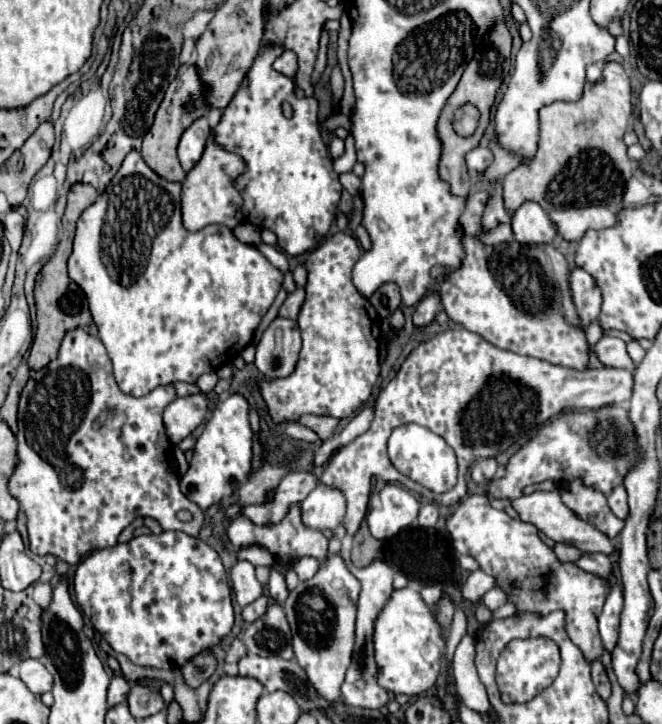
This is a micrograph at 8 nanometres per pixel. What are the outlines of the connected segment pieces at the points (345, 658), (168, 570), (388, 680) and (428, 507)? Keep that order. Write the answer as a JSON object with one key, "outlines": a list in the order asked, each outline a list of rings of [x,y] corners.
{"outlines":[[[[336,553],[322,559],[316,575],[300,583],[282,605],[292,627],[292,647],[298,665],[306,671],[318,695],[332,705],[340,701],[340,685],[352,659],[358,593],[360,581],[348,571],[340,553]]],[[[180,531],[140,535],[126,543],[90,553],[76,569],[74,593],[82,613],[108,645],[140,667],[178,669],[192,655],[216,647],[234,627],[232,595],[220,555],[198,537]]],[[[404,587],[392,593],[392,599],[376,619],[374,649],[378,683],[386,691],[392,691],[394,695],[420,695],[436,683],[440,675],[440,661],[444,657],[444,637],[436,617],[430,613],[430,607],[422,601],[416,589]]],[[[434,503],[422,505],[422,509],[418,513],[418,523],[422,527],[434,527],[436,521],[438,521],[438,505],[434,505]]]]}

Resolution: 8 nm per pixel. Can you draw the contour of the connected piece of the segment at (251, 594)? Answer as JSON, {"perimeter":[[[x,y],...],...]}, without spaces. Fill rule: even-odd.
{"perimeter":[[[238,561],[232,567],[230,575],[232,575],[232,589],[234,589],[234,595],[236,595],[236,601],[242,607],[246,607],[248,603],[256,601],[264,593],[262,583],[254,575],[254,565],[252,563]]]}

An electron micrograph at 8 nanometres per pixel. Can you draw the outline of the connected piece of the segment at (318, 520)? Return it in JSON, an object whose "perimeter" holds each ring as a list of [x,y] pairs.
{"perimeter":[[[320,483],[302,501],[302,519],[304,525],[320,531],[338,527],[344,519],[344,495],[334,487],[324,487],[324,483]]]}

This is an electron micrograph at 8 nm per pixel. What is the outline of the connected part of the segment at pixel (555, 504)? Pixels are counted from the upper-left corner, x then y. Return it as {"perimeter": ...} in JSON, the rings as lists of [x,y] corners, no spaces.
{"perimeter":[[[534,491],[530,495],[522,495],[518,499],[510,501],[512,507],[516,509],[516,513],[520,515],[520,521],[524,523],[532,523],[538,531],[542,531],[546,537],[550,537],[554,543],[568,543],[574,545],[578,549],[582,549],[584,553],[604,553],[610,555],[614,551],[610,539],[600,533],[596,527],[592,527],[590,523],[578,519],[562,501],[560,501],[560,493],[552,491],[552,493],[544,493],[544,491]]]}

